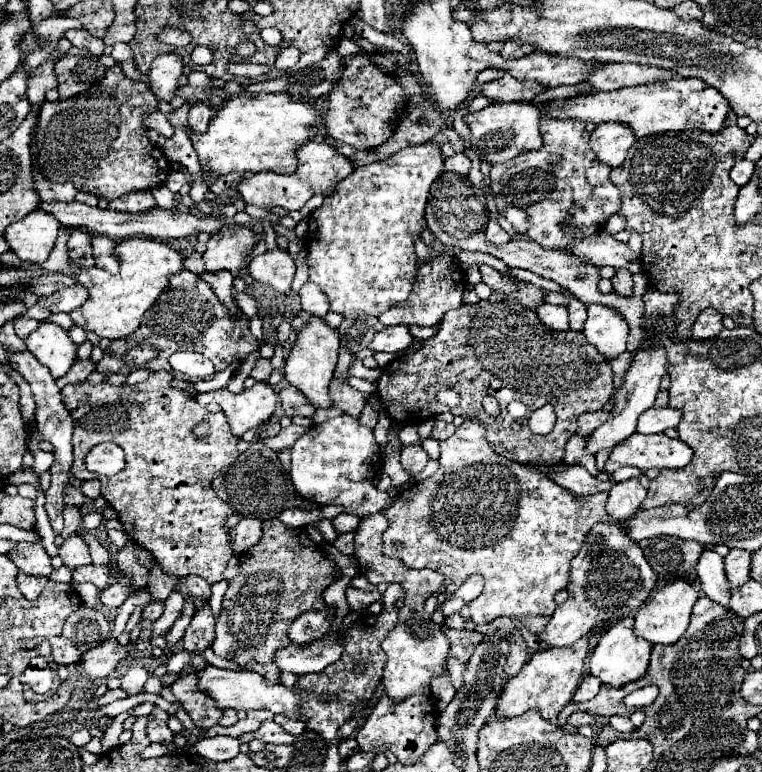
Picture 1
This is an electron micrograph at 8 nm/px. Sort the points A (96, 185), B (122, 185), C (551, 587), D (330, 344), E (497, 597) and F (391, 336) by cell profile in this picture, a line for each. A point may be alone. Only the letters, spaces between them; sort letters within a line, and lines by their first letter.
A B
C E
D
F

